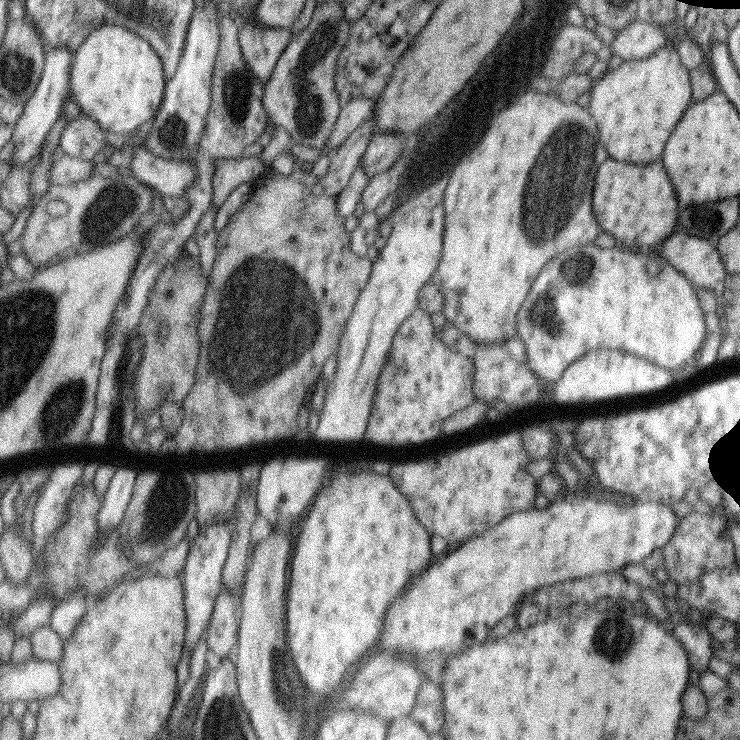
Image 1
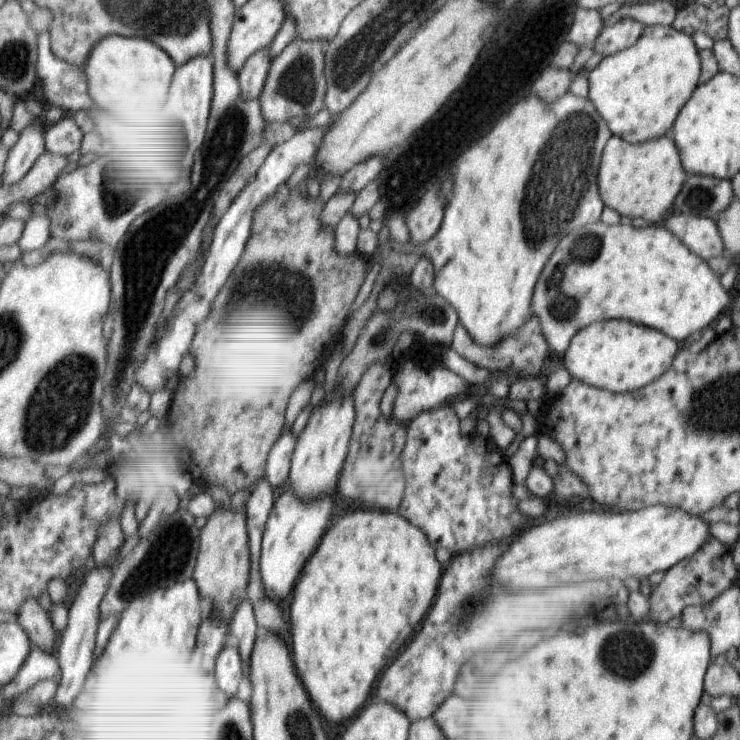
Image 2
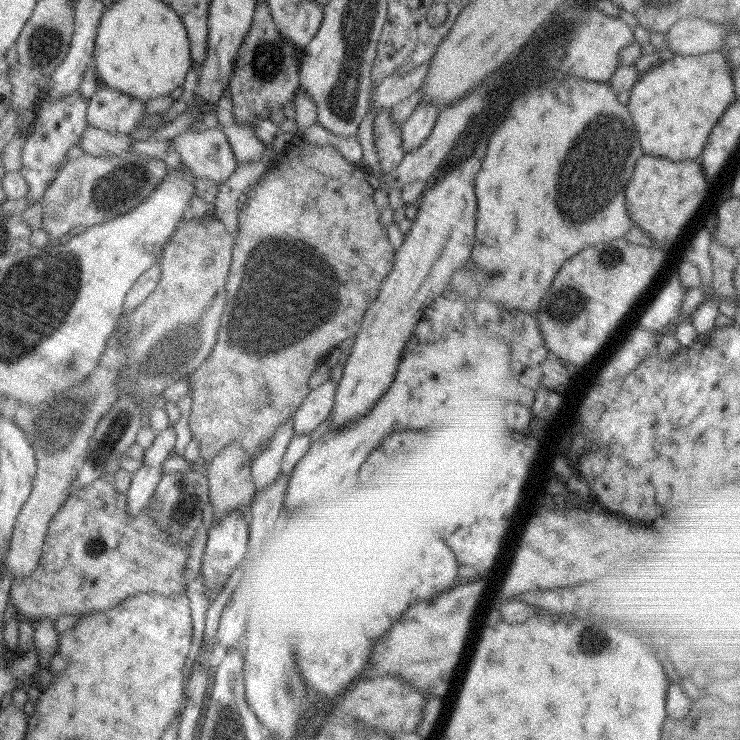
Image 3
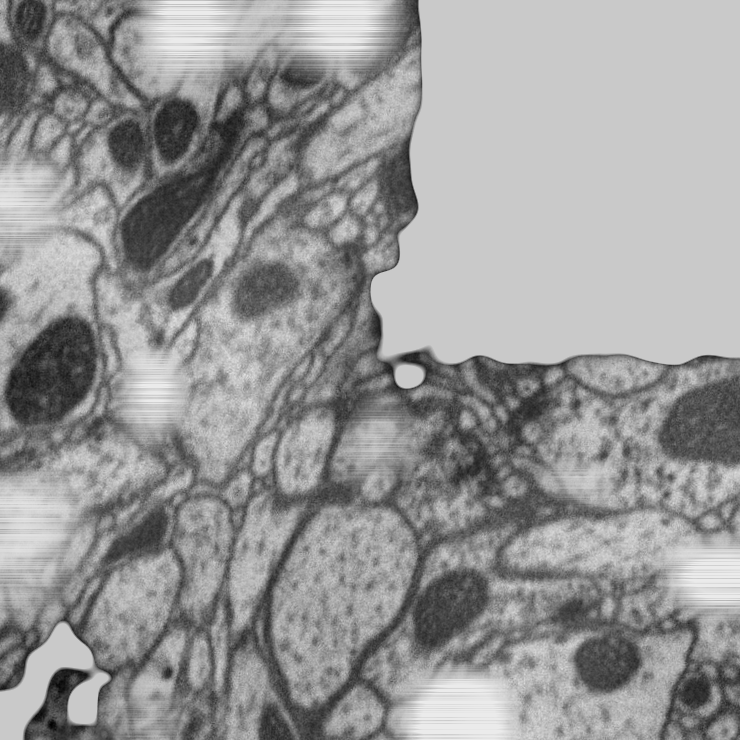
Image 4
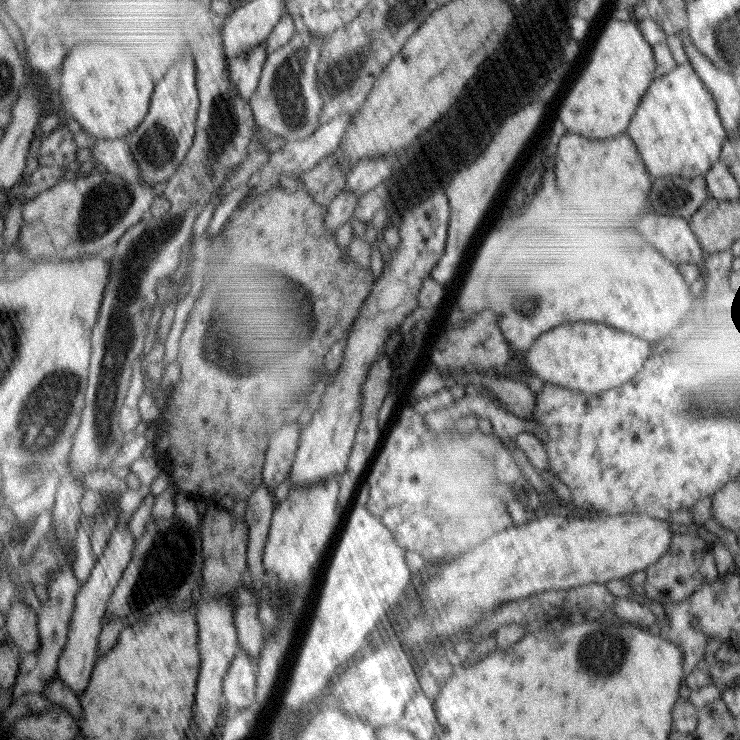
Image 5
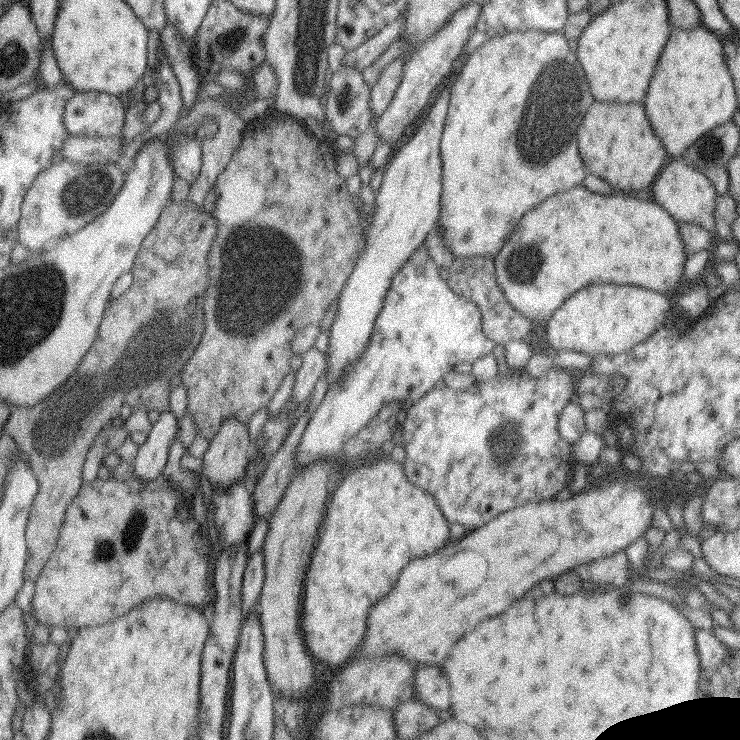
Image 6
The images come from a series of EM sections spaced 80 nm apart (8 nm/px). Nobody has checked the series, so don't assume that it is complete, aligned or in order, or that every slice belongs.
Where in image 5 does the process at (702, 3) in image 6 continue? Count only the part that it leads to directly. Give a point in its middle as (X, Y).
(727, 92)

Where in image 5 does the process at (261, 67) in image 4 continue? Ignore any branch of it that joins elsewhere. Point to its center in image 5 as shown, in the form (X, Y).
(244, 70)

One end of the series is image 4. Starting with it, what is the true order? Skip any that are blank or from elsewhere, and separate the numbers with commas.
4, 2, 5, 1, 3, 6

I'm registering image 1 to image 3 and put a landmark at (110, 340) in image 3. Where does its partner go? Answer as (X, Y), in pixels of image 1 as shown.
(94, 380)

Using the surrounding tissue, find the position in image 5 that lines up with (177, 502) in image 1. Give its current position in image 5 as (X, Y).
(180, 550)

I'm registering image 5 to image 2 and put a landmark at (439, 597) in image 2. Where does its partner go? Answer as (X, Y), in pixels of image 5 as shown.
(413, 597)

